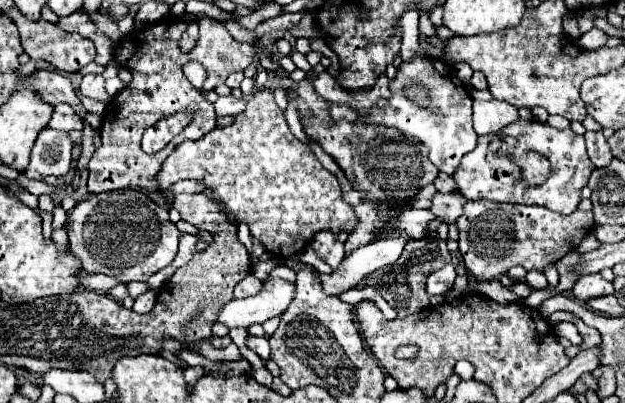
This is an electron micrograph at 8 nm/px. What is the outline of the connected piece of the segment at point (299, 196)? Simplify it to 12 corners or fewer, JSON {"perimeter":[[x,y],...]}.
{"perimeter":[[270,89],[180,143],[158,189],[192,179],[270,255],[358,225]]}

